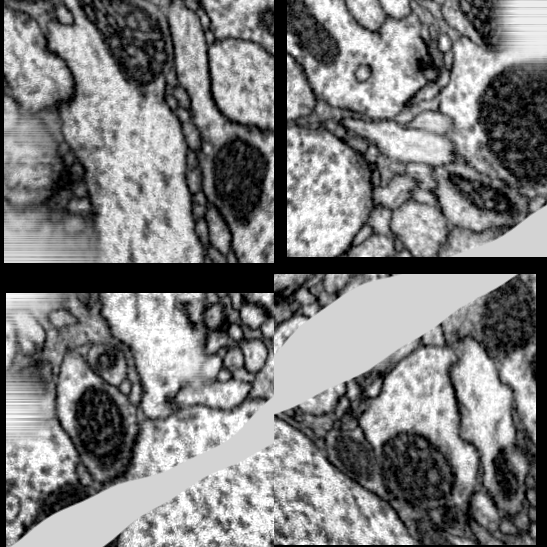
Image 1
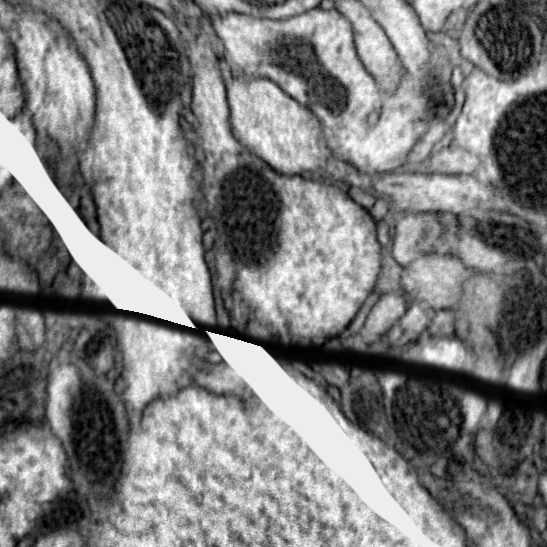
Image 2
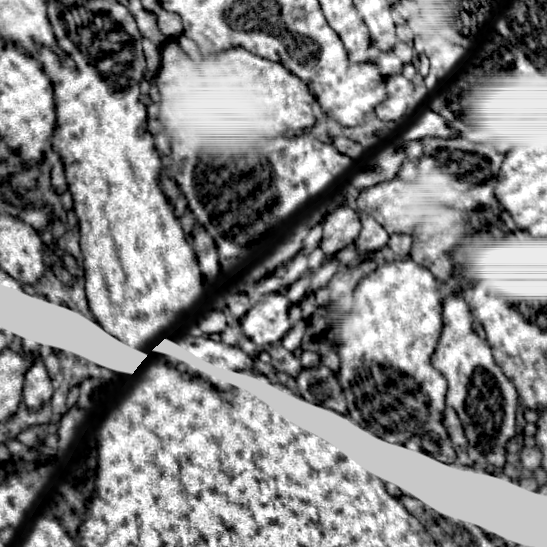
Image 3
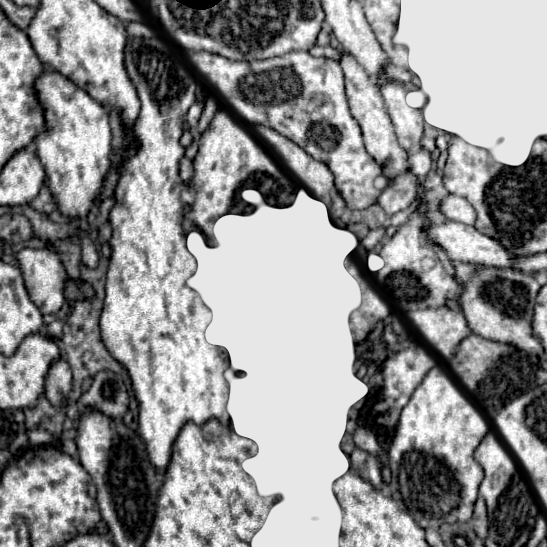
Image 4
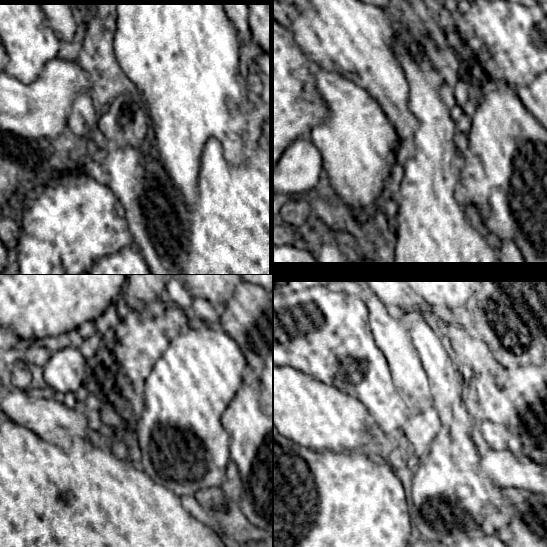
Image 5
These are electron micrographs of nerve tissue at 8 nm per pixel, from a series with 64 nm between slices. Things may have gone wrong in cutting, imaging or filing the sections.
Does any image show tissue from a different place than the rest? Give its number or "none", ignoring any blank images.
none

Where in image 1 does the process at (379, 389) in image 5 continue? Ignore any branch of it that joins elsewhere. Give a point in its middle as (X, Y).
(305, 12)

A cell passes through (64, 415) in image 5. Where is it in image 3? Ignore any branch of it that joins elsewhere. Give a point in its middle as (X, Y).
(221, 359)

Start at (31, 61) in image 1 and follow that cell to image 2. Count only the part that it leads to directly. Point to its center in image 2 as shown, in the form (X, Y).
(59, 86)

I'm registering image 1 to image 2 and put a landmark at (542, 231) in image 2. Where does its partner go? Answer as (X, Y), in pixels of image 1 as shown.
(532, 195)

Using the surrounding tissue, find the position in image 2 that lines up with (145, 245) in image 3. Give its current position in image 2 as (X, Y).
(163, 265)

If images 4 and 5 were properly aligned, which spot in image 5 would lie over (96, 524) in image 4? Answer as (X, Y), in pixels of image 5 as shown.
(127, 244)

